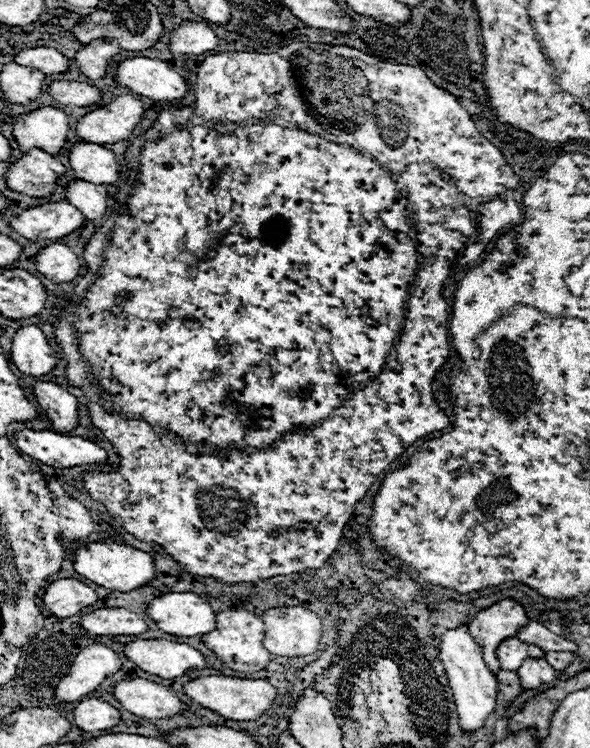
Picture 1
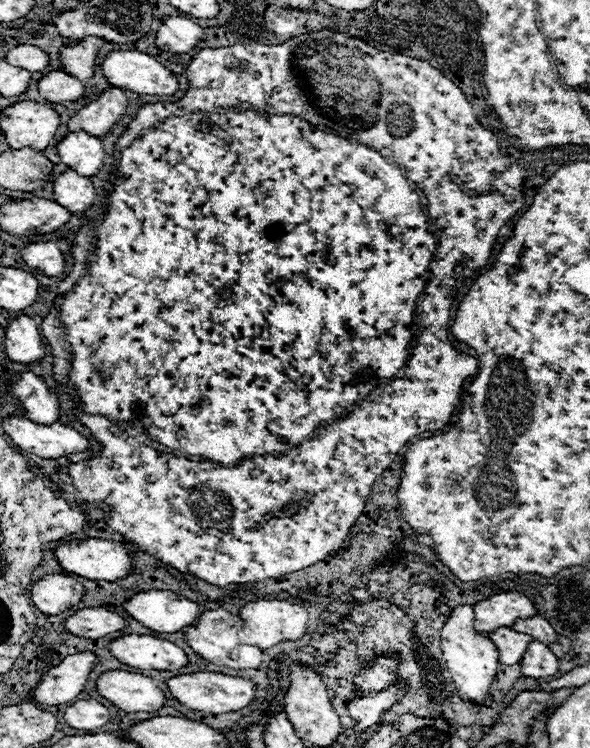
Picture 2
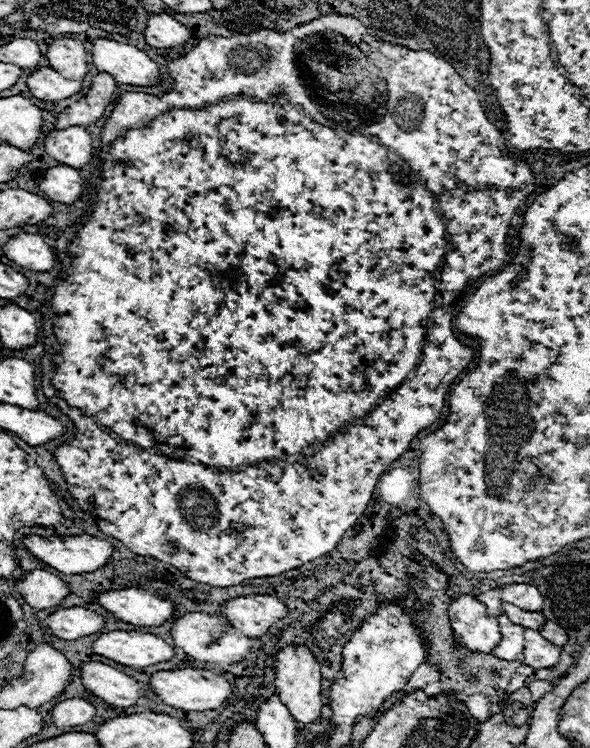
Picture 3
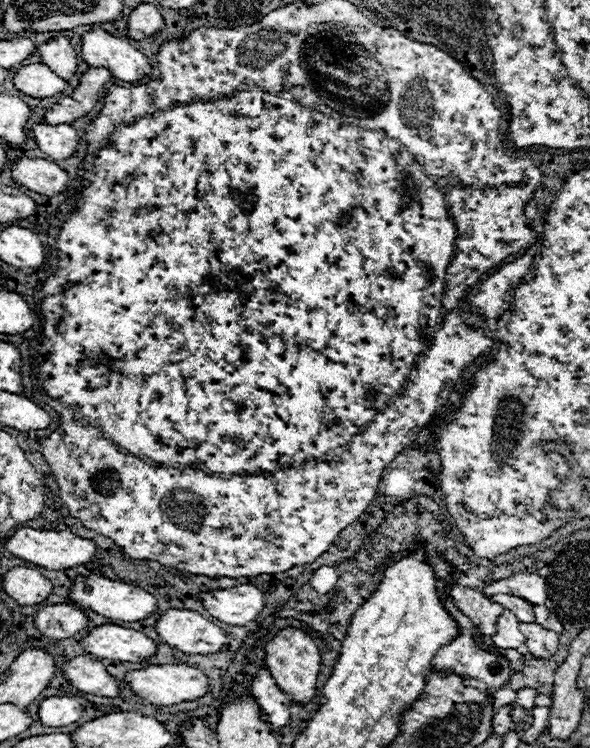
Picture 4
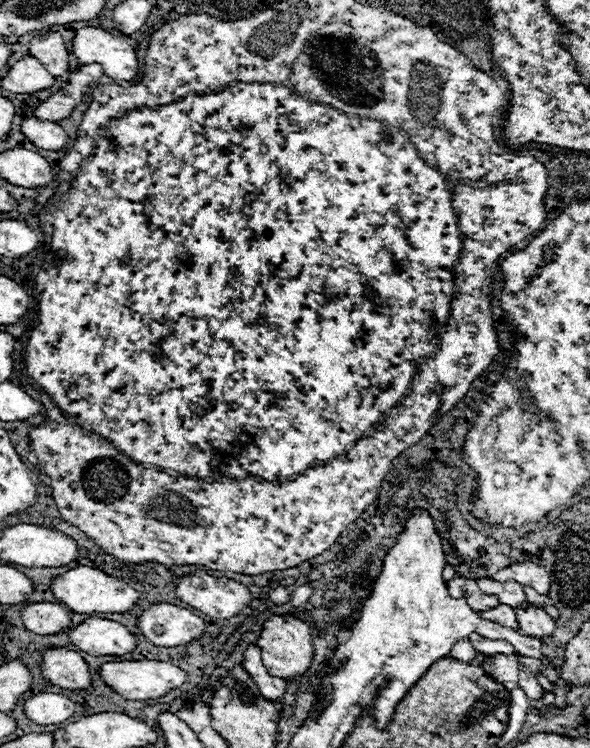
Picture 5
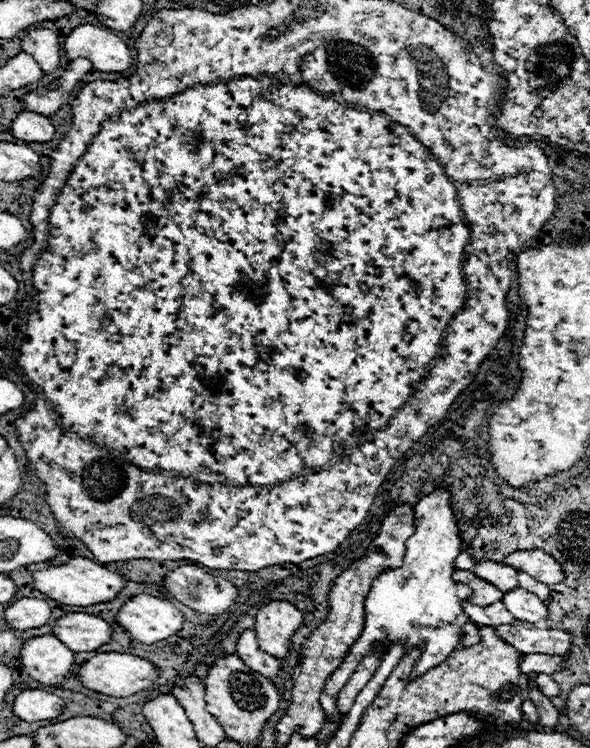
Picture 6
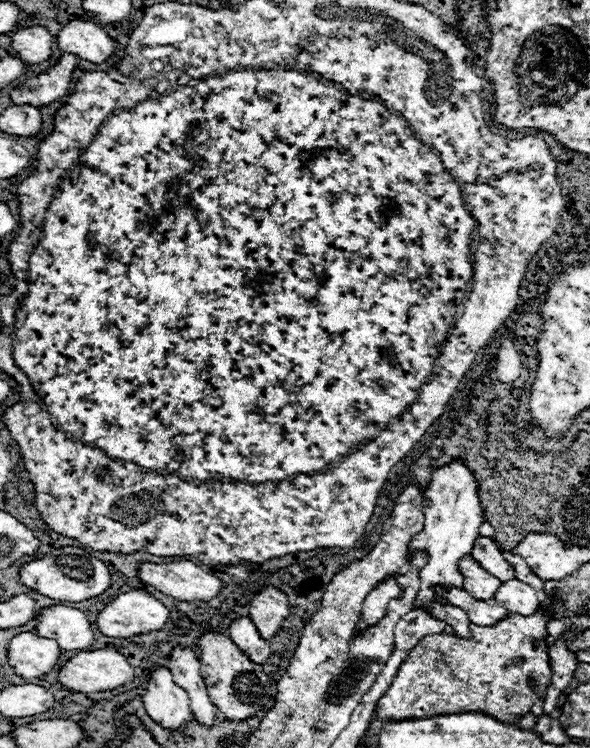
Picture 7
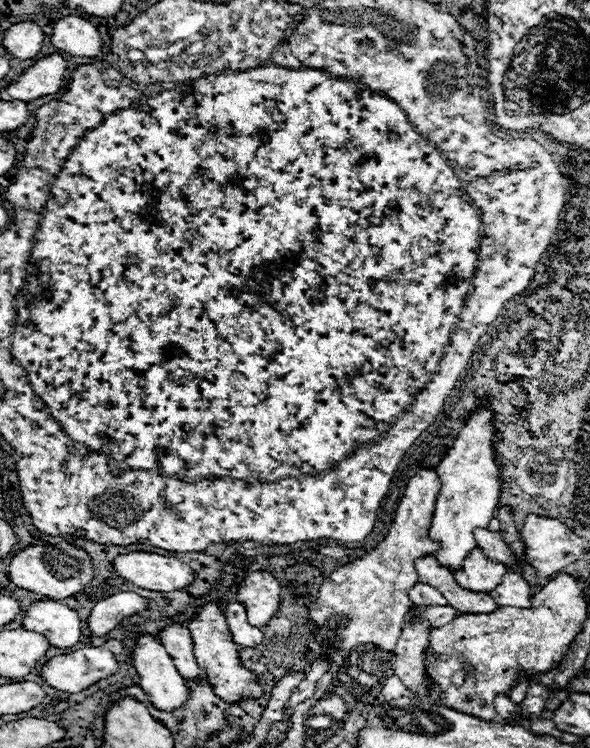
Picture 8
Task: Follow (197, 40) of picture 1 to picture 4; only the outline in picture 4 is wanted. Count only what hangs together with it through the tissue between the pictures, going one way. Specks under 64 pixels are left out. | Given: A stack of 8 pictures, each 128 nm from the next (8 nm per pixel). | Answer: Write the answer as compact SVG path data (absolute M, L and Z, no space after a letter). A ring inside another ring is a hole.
M140 4L132 10L128 18L128 36L134 40L142 40L154 36L164 28L164 16L152 4Z

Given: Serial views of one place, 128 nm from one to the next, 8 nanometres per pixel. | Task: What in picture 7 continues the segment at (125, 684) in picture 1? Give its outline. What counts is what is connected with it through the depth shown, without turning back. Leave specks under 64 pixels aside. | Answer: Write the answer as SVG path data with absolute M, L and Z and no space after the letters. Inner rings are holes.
M32 632L18 634L10 640L8 646L8 662L14 672L26 680L30 678L44 678L46 674L54 672L60 660L60 646L56 640L42 638Z

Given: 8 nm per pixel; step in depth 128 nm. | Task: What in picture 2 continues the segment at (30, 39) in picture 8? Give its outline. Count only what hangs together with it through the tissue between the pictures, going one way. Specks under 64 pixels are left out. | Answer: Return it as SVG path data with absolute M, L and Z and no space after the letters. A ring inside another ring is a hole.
M90 36L78 44L66 46L66 50L62 52L62 64L64 64L64 72L72 74L74 78L80 78L82 82L94 76L94 70L98 66L98 50L102 46L102 38Z

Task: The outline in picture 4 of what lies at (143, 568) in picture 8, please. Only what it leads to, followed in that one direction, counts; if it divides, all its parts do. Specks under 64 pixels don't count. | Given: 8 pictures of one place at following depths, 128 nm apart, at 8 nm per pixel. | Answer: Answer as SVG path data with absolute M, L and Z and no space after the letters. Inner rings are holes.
M240 584L228 590L214 590L200 596L210 616L230 626L244 626L254 622L266 606L264 594L252 584Z

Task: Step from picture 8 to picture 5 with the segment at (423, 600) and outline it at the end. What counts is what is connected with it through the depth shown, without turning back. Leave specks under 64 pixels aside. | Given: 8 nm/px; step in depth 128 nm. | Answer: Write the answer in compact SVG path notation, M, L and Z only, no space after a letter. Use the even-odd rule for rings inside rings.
M472 634L470 642L472 642L474 650L480 652L480 654L498 654L498 652L502 652L502 654L514 654L514 656L518 656L518 652L514 650L514 646L508 646L504 640L486 640L480 634Z

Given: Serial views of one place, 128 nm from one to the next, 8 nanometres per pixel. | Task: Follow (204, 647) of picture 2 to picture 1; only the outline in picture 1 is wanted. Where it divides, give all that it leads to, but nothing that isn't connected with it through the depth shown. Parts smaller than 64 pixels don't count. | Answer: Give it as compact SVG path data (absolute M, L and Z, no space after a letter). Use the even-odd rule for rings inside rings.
M218 612L218 624L216 624L216 632L210 632L206 636L202 636L202 642L216 652L216 656L230 668L236 672L258 672L264 670L270 660L272 654L264 648L264 620L262 616L254 614L254 612Z

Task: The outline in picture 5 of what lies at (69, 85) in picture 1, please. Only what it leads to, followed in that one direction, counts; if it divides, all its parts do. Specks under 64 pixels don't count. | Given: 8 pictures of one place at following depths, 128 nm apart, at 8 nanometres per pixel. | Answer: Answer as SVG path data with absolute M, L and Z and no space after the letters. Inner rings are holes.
M24 56L2 78L2 88L14 94L32 94L50 88L54 82L56 78L36 58Z

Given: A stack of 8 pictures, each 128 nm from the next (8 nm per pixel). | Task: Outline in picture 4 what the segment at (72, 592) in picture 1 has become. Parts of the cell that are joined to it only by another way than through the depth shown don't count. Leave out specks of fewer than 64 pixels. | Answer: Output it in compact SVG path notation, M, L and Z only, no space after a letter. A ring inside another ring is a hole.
M24 566L8 570L4 574L2 588L20 606L42 604L54 590L52 582L44 578L36 568L24 568Z

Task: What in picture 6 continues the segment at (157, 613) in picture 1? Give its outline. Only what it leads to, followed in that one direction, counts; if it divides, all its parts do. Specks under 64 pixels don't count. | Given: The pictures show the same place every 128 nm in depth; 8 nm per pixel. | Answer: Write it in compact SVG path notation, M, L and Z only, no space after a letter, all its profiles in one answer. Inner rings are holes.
M74 556L68 564L34 572L34 588L44 592L48 598L68 604L68 606L94 606L94 604L114 600L122 592L124 582L116 572L96 564L94 560Z

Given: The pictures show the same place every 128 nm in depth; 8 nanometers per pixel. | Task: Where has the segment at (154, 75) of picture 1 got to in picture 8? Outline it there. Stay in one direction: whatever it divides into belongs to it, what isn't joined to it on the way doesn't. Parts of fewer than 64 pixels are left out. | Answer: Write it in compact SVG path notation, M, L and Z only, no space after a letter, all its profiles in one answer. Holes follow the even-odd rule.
M64 16L58 20L52 32L52 44L70 56L98 58L102 54L100 32L92 26L92 22L80 16Z

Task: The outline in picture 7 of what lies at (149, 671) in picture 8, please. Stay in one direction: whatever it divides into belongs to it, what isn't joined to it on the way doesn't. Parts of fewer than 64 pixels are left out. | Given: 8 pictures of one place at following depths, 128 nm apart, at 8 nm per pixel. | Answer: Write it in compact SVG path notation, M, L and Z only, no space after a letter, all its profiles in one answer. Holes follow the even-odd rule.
M154 668L150 672L142 702L148 716L166 730L182 730L192 718L188 694L172 682L168 668Z

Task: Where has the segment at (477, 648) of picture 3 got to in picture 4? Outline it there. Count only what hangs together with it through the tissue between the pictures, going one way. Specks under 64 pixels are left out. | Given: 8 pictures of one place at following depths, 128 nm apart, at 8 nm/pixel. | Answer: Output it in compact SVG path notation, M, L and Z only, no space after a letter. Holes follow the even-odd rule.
M452 586L450 598L454 606L470 618L472 626L478 630L480 636L492 638L496 634L496 620L504 610L500 604L484 598L482 592L466 586Z

